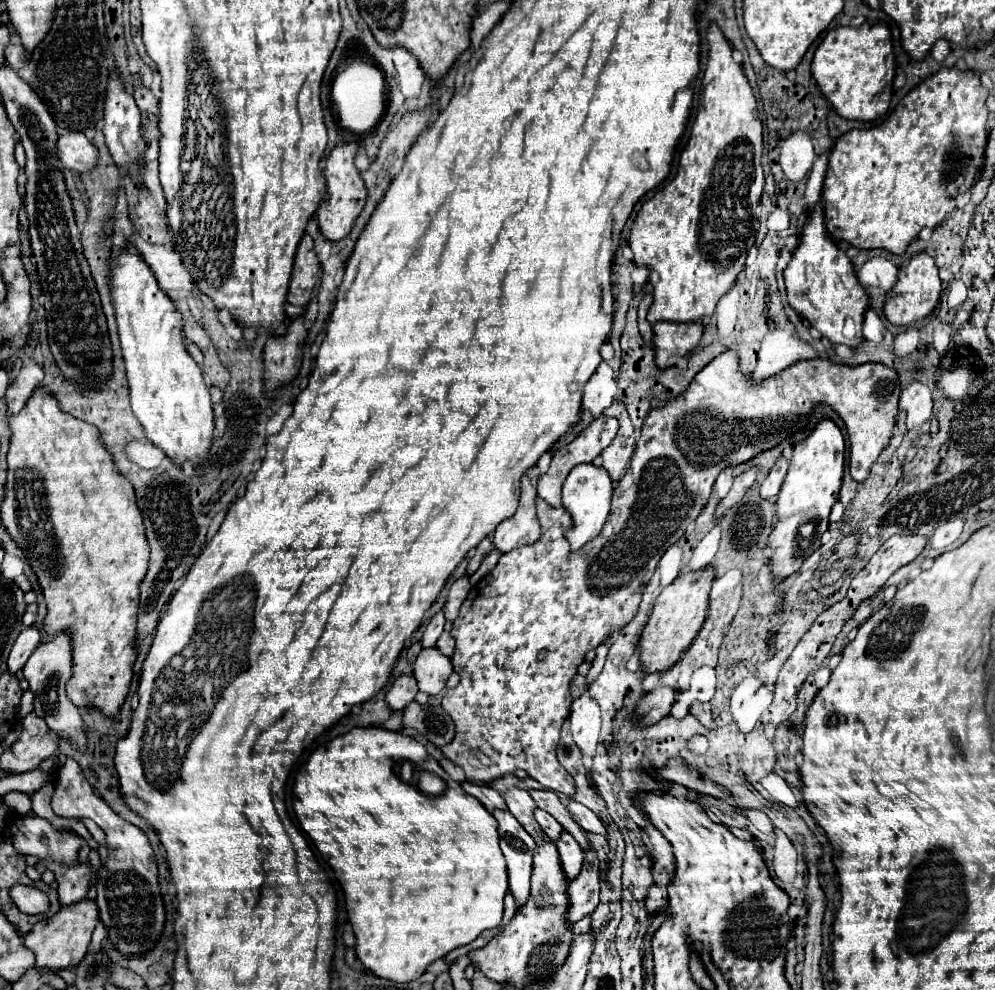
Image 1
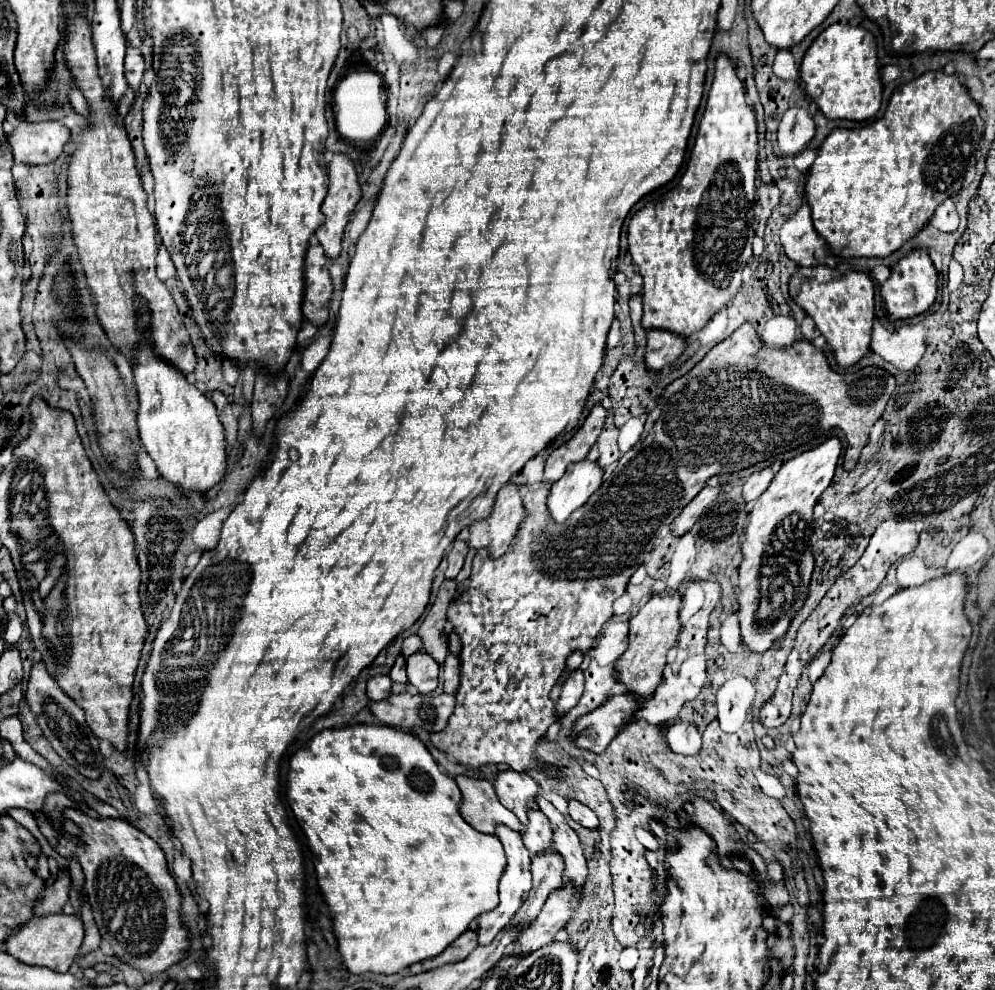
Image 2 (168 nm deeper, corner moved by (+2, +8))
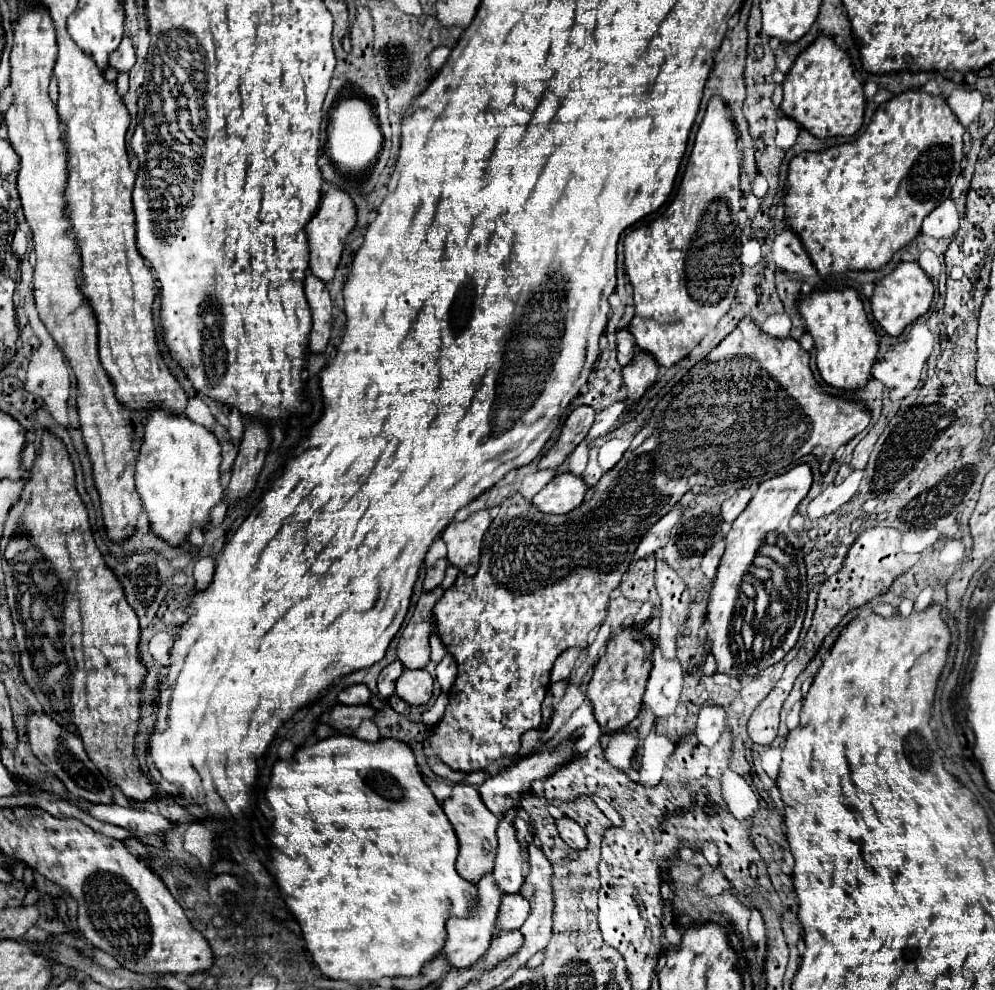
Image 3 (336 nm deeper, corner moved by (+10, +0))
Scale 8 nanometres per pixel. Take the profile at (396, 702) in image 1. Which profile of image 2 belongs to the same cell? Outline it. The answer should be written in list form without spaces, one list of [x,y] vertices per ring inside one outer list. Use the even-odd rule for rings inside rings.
[[[376,675],[368,681],[366,685],[366,695],[370,701],[380,701],[380,699],[388,699],[390,697],[390,677],[388,675]]]

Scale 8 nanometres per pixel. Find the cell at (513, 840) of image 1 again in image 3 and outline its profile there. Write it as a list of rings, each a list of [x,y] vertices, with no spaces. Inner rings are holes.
[[[486,873],[480,881],[478,881],[478,893],[480,893],[480,907],[478,907],[478,915],[474,917],[452,917],[448,919],[446,923],[446,931],[448,931],[448,939],[446,939],[446,947],[442,949],[442,955],[448,957],[450,965],[452,967],[470,967],[472,963],[476,963],[484,953],[486,949],[490,947],[490,939],[492,939],[492,931],[494,931],[494,925],[496,925],[496,919],[498,919],[498,911],[500,911],[500,903],[502,903],[502,897],[506,895],[496,879],[494,879],[494,873]]]

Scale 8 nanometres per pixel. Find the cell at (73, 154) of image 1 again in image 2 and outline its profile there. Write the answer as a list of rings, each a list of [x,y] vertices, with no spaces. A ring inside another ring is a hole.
[[[58,121],[20,123],[8,135],[8,143],[16,163],[42,165],[50,163],[64,153],[64,145],[70,141],[70,131]]]

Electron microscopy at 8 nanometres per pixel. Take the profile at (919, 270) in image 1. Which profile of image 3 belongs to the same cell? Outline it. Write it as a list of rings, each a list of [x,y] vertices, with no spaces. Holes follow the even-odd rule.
[[[900,263],[890,275],[886,275],[876,285],[874,295],[870,297],[872,315],[888,335],[898,337],[906,325],[916,321],[920,315],[924,315],[930,309],[932,297],[934,297],[934,287],[928,275],[922,271],[922,267],[918,263]]]

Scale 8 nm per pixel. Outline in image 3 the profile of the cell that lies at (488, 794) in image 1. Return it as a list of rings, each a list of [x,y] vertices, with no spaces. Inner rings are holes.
[[[458,783],[452,787],[452,795],[444,801],[444,813],[450,819],[456,835],[458,835],[458,845],[460,845],[460,853],[458,853],[458,873],[464,879],[470,881],[480,881],[480,877],[490,871],[494,867],[494,857],[496,857],[496,849],[498,849],[498,823],[500,819],[496,815],[492,815],[488,811],[488,807],[482,803],[478,789],[466,783]]]

